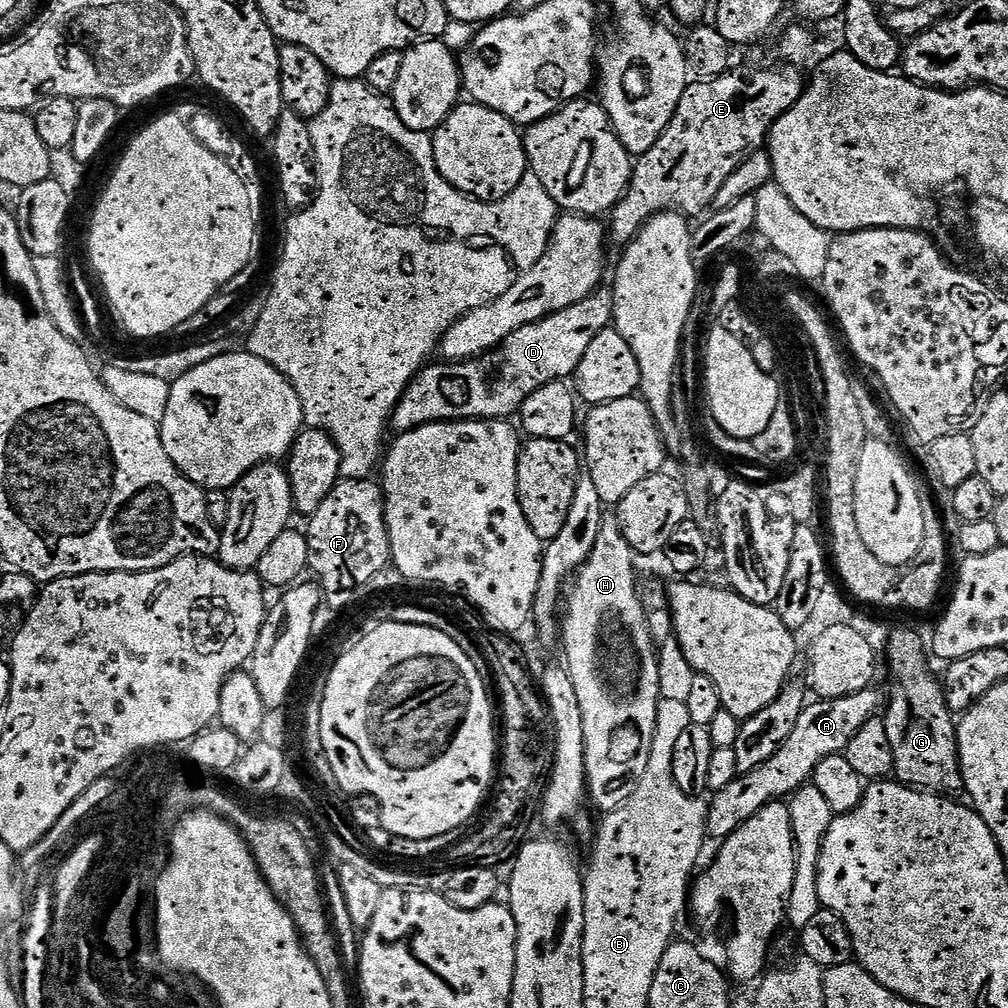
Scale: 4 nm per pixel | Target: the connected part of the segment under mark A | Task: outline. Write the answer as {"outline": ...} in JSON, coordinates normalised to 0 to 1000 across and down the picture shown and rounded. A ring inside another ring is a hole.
{"outline":[[[860,683],[831,693],[812,692],[803,695],[790,715],[786,728],[761,756],[747,766],[731,769],[728,776],[724,776],[716,784],[705,787],[701,795],[701,828],[705,832],[707,829],[710,835],[717,835],[737,813],[743,813],[753,802],[763,796],[783,791],[797,781],[807,771],[807,766],[815,753],[836,747],[851,724],[874,705],[875,690],[873,694],[872,688],[866,685]]]}

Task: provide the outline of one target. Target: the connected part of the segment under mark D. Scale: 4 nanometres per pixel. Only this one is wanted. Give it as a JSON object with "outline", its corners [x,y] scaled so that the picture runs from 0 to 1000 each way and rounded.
{"outline":[[[592,288],[587,293],[577,296],[577,300],[562,308],[554,308],[529,321],[520,320],[518,327],[510,327],[510,331],[503,333],[494,345],[496,362],[492,365],[494,371],[489,382],[488,369],[479,361],[481,359],[479,356],[426,360],[414,369],[405,386],[399,391],[399,395],[394,399],[387,414],[388,424],[390,426],[393,424],[392,428],[399,430],[411,427],[420,421],[430,421],[439,417],[498,417],[511,414],[516,404],[522,399],[522,395],[530,391],[530,387],[551,377],[563,378],[570,374],[571,365],[577,359],[577,351],[581,351],[585,339],[589,339],[589,335],[593,335],[593,331],[597,331],[597,327],[601,327],[606,321],[606,289]]]}

